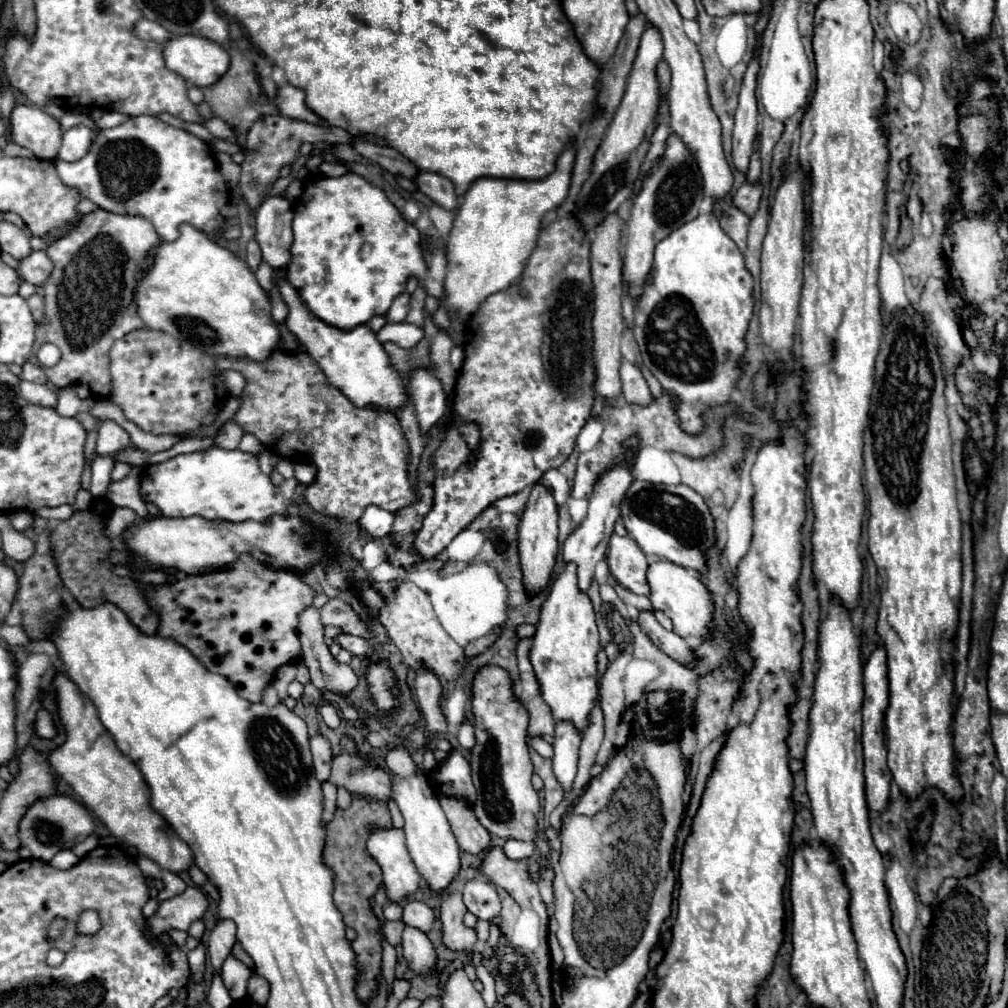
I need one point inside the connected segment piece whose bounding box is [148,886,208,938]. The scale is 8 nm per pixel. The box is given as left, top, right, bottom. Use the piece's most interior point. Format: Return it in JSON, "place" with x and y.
{"place":[179,912]}

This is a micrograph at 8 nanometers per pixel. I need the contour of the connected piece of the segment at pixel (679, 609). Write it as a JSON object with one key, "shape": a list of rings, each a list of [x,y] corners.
{"shape":[[[652,562],[648,568],[648,584],[650,584],[650,602],[654,610],[662,610],[674,624],[674,632],[682,638],[694,636],[700,640],[710,638],[712,620],[714,620],[714,598],[706,584],[692,570],[682,570],[682,566],[674,566],[672,562]]]}

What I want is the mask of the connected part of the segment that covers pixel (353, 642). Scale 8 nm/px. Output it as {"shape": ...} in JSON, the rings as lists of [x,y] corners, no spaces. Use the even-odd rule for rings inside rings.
{"shape":[[[340,634],[340,636],[336,636],[336,642],[338,642],[342,648],[350,650],[352,654],[360,654],[360,656],[368,654],[368,650],[370,650],[370,644],[368,644],[366,638],[352,636],[352,634]]]}

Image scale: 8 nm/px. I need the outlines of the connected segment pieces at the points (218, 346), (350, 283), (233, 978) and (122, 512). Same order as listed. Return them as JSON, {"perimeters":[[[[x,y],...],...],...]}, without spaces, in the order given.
{"perimeters":[[[[188,224],[180,226],[178,240],[162,242],[158,246],[152,268],[146,270],[144,280],[140,280],[136,286],[134,302],[138,306],[138,316],[144,320],[146,328],[162,330],[172,334],[174,338],[188,340],[214,358],[226,356],[264,362],[280,344],[280,330],[270,314],[270,298],[258,284],[248,264],[236,258],[230,250],[212,242],[204,232],[198,232]]],[[[346,174],[308,184],[296,204],[292,228],[294,244],[290,248],[292,260],[286,268],[288,282],[298,290],[316,318],[340,330],[352,330],[354,326],[366,324],[372,316],[386,314],[394,298],[404,292],[410,276],[424,280],[428,274],[416,226],[402,218],[382,188],[366,182],[362,176]]],[[[228,956],[222,964],[222,982],[228,988],[232,998],[244,998],[246,996],[246,986],[248,978],[252,976],[252,970],[242,964],[236,956]]],[[[114,508],[110,522],[106,526],[106,534],[110,534],[110,538],[118,538],[132,522],[136,520],[136,512],[130,508]]]]}

